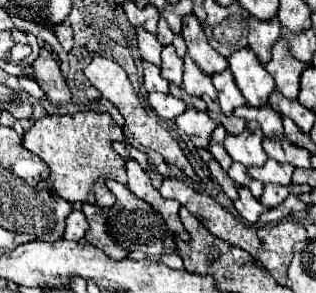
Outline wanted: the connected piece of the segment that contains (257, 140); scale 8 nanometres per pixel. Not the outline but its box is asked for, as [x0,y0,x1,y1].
[224,121,268,167]

